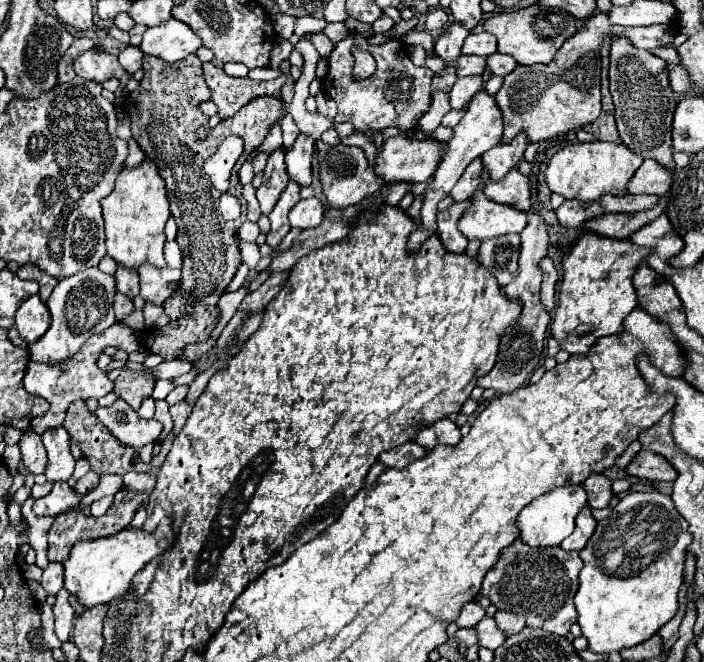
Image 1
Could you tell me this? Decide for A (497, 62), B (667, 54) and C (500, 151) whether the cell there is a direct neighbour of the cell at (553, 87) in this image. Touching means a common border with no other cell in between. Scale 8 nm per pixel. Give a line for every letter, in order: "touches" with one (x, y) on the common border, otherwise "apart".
A: touches (510, 71)
B: touches (657, 47)
C: touches (516, 135)

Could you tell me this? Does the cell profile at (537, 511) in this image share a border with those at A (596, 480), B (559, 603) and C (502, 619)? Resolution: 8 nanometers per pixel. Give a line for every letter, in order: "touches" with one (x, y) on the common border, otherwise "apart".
A: touches (586, 494)
B: touches (536, 546)
C: apart

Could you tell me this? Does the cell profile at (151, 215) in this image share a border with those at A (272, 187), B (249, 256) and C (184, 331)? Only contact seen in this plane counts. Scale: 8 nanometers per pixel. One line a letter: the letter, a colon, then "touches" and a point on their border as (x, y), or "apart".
A: apart
B: apart
C: touches (164, 181)

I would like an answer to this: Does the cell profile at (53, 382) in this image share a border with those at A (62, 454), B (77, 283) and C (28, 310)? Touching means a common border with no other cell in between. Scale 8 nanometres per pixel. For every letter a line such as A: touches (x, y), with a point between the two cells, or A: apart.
A: touches (51, 427)
B: touches (76, 351)
C: apart

